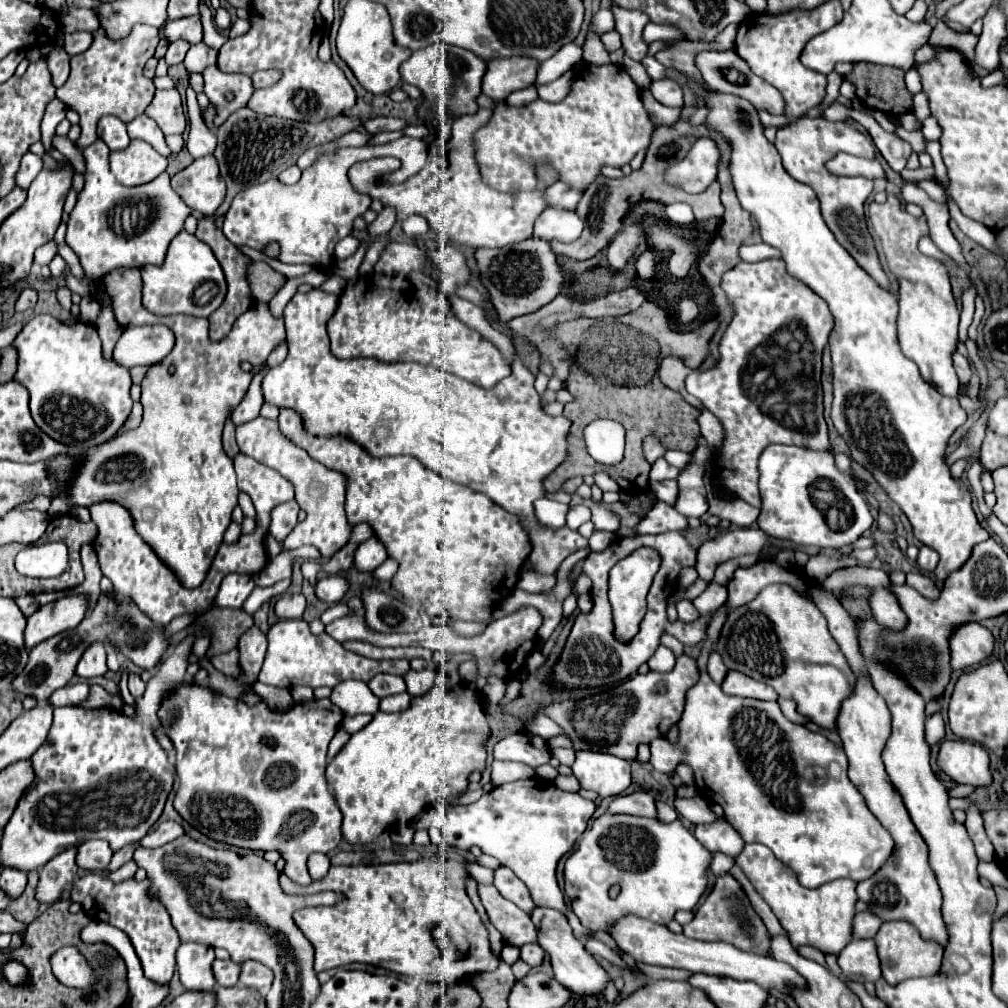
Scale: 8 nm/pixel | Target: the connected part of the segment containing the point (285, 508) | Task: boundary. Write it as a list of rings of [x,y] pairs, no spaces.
[[[296,501],[282,503],[272,511],[272,523],[270,523],[269,532],[278,543],[282,543],[290,535],[290,531],[296,527],[298,511],[300,511],[300,507],[296,505]]]

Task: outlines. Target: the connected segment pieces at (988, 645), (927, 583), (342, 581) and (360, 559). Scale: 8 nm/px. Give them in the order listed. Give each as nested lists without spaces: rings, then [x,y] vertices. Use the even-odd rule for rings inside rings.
[[[980,623],[956,625],[950,635],[950,665],[952,669],[964,669],[982,663],[994,647],[992,633]]]
[[[908,573],[906,584],[910,585],[912,589],[916,589],[926,599],[934,599],[936,595],[940,595],[940,589],[938,589],[936,581],[928,575],[922,575],[922,573]]]
[[[328,575],[316,583],[316,597],[328,605],[340,603],[342,597],[348,593],[350,583],[342,575]]]
[[[372,537],[364,543],[360,543],[354,551],[354,567],[358,571],[373,571],[380,566],[387,558],[384,545]]]

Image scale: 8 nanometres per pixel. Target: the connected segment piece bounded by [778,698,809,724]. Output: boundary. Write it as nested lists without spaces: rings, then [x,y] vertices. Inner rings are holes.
[[[778,699],[778,704],[783,712],[783,714],[792,722],[797,724],[805,724],[809,722],[807,717],[800,715],[796,710],[796,703],[791,699]]]

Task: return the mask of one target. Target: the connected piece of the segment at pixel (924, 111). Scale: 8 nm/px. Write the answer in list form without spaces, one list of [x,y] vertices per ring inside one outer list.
[[[918,93],[914,95],[914,105],[912,105],[912,113],[916,117],[918,123],[922,123],[928,115],[930,115],[930,109],[928,109],[928,99],[924,97],[924,93]]]

